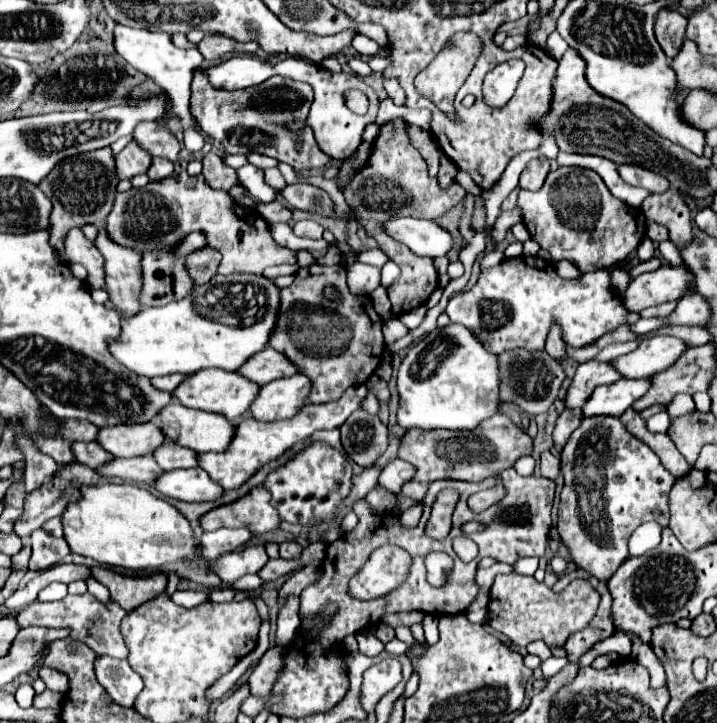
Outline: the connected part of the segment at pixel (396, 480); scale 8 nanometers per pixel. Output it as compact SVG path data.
M392 459L382 469L382 473L378 477L380 479L378 485L382 485L384 489L388 489L388 491L392 491L392 493L398 495L402 491L402 485L408 483L414 475L416 475L416 471L414 471L414 467L410 463L402 461L402 459Z

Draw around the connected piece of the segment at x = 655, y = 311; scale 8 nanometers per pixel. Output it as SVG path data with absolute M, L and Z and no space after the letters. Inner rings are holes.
M676 301L662 303L658 307L650 307L646 311L640 311L640 317L666 317L666 315L670 315L674 311L674 307L676 307Z

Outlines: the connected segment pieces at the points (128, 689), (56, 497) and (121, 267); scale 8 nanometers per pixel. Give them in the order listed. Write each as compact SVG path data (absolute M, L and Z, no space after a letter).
M108 655L96 661L96 677L110 693L110 697L122 707L132 707L134 699L144 689L142 677L128 665L128 661L120 661Z
M70 463L70 465L66 465L62 471L58 471L58 473L54 475L54 479L50 479L48 483L44 483L38 491L32 491L32 493L26 495L24 513L22 513L22 517L16 521L14 533L20 535L22 539L28 539L30 533L36 531L38 527L42 527L48 519L52 519L52 517L56 517L56 515L62 515L62 511L68 507L68 503L72 503L74 499L80 499L80 489L82 489L84 485L94 485L94 483L98 483L98 481L100 481L100 475L98 475L94 469L90 469L90 467L82 465L82 463Z
M100 231L100 235L96 237L96 247L100 249L100 253L106 259L106 291L110 295L110 303L124 313L124 317L136 315L142 305L138 303L138 291L142 291L142 255L136 249L128 249L128 247L120 247L114 241L110 241L110 237L106 235L106 231Z

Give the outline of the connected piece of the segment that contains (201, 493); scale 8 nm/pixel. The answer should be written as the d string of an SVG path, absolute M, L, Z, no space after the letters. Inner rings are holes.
M174 469L158 477L156 489L166 495L180 501L216 501L224 495L224 489L218 487L206 475L206 471L198 469Z

